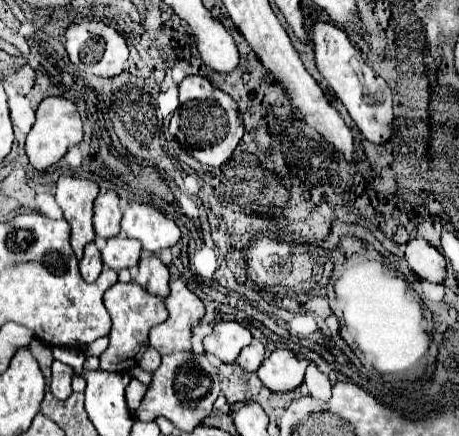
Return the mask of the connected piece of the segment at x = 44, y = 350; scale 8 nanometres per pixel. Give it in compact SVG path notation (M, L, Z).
M34 339L34 341L28 345L28 349L30 349L32 355L36 357L36 361L40 363L40 367L42 367L42 371L44 371L44 375L46 375L46 381L50 381L50 365L52 365L52 361L54 361L54 357L52 357L52 347L50 347L48 343L40 343L40 339Z

